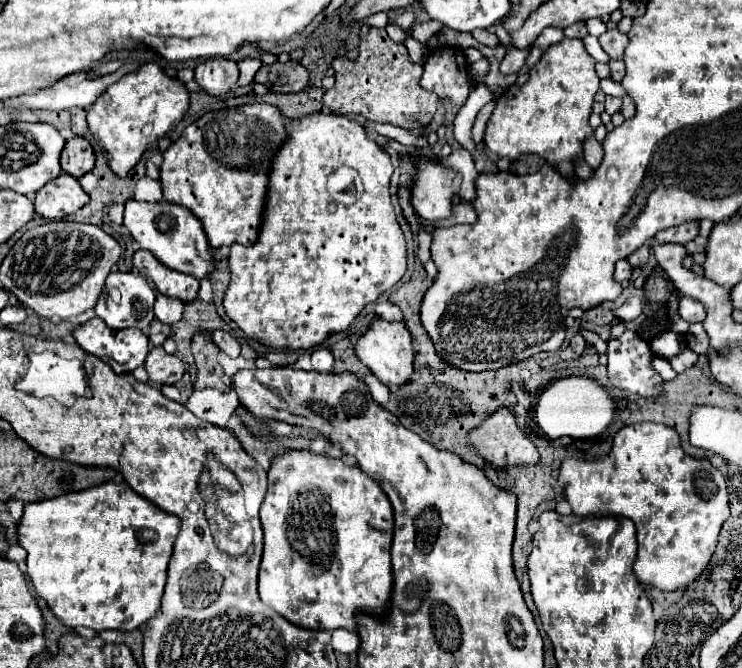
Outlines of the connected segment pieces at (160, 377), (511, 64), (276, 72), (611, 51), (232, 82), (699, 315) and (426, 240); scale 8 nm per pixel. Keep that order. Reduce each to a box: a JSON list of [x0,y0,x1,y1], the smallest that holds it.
[[145,347,185,385],[500,47,531,75],[255,61,309,93],[599,29,627,59],[195,59,239,95],[679,295,707,323],[417,231,433,263]]

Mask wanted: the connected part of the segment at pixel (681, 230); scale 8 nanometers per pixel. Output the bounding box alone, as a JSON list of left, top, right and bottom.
[655,221,699,243]

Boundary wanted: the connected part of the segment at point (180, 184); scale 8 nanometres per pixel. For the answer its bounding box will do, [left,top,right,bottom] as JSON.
[159,103,287,249]

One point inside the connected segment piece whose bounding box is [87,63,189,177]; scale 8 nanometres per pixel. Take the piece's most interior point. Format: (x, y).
(127, 120)

